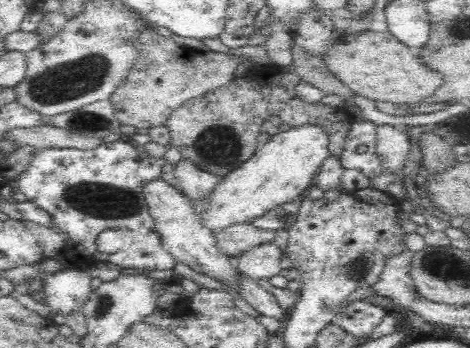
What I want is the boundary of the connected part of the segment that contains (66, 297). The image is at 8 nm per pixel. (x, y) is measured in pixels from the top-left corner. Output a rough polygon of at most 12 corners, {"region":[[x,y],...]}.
{"region":[[88,270],[50,274],[43,283],[52,313],[79,310],[91,293]]}

